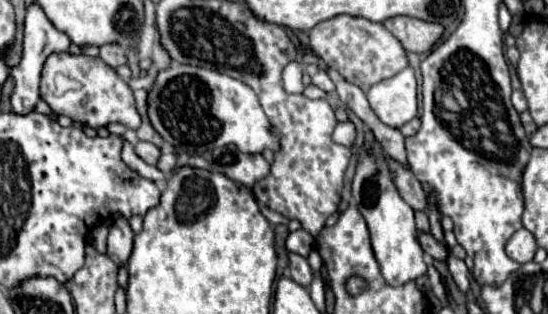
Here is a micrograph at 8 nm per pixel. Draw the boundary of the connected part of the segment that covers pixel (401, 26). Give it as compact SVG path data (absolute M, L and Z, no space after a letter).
M395 16L383 22L383 26L403 44L407 52L429 52L431 46L441 38L443 26L435 22L417 20L411 16Z

